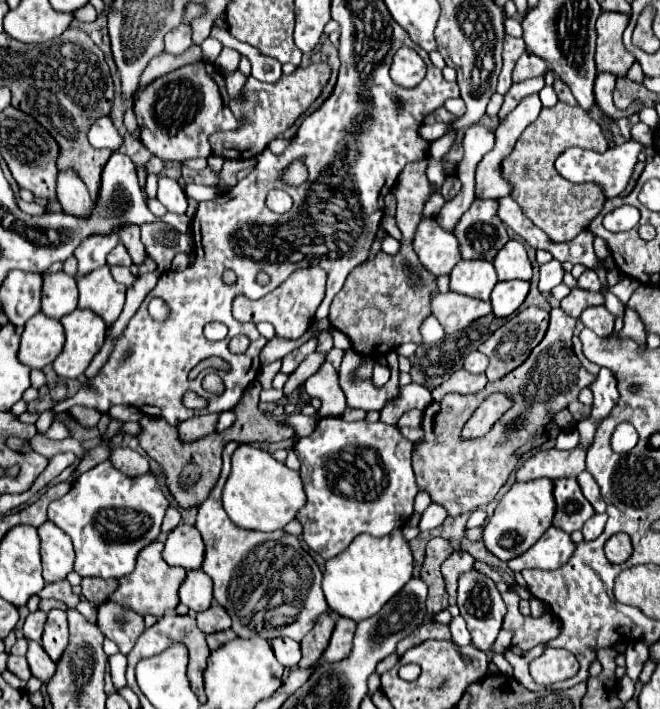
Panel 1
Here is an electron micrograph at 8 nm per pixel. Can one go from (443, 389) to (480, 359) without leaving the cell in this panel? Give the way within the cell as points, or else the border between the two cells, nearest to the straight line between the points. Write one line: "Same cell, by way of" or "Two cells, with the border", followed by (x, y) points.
Two cells, with the border (461, 366), (465, 370), (467, 370), (467, 372), (471, 372), (471, 374), (485, 373)

